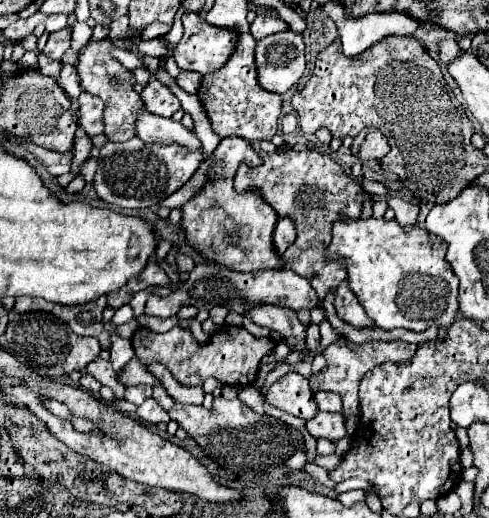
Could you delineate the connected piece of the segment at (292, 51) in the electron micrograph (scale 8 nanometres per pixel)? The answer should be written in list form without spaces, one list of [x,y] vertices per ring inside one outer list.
[[[286,30],[272,34],[256,44],[258,84],[276,94],[284,94],[304,74],[302,34]]]

